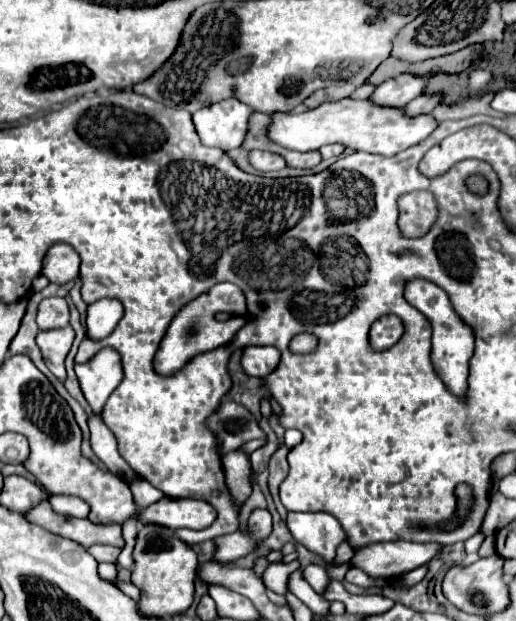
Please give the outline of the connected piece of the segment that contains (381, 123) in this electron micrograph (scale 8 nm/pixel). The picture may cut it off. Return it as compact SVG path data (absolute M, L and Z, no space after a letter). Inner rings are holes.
M342 98L338 102L324 102L318 108L306 110L302 114L272 114L272 126L268 136L284 148L310 152L318 150L324 144L338 142L352 150L394 156L410 146L420 144L436 130L438 122L430 114L406 116L400 108L378 106L370 100L352 100Z

